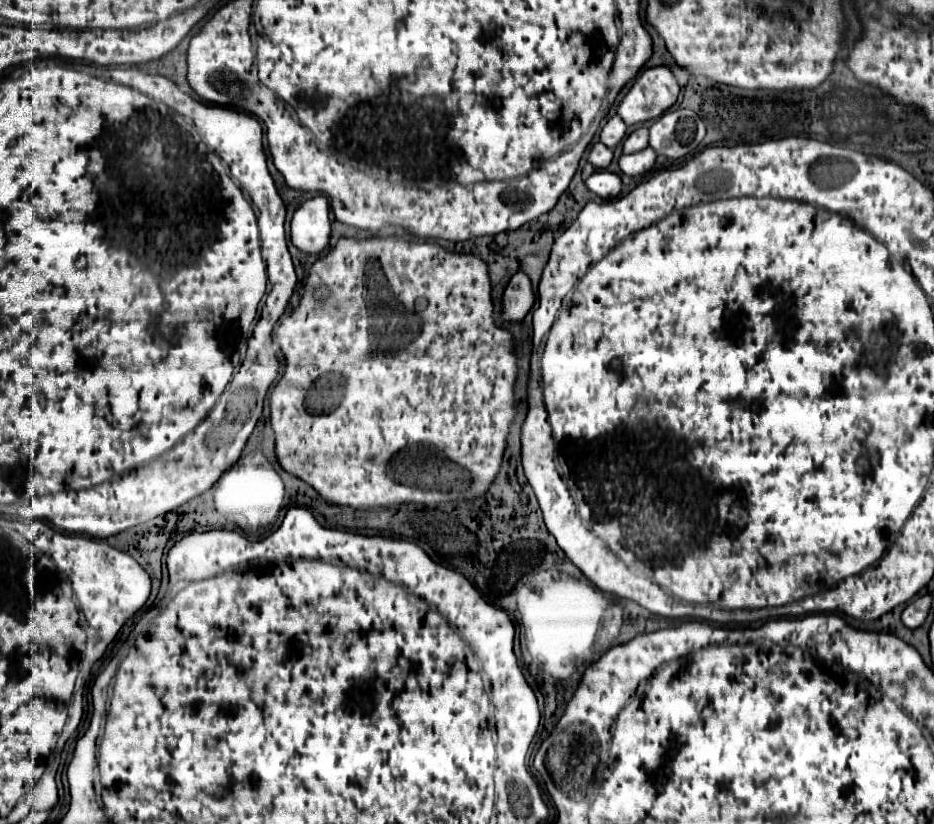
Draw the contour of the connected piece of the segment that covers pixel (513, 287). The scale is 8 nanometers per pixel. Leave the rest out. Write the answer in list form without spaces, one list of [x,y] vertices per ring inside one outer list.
[[[523,271],[515,273],[503,295],[503,311],[501,311],[503,319],[521,321],[529,313],[533,303],[535,303],[535,293],[531,279]]]

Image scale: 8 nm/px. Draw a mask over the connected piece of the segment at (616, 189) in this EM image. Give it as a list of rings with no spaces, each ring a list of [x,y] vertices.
[[[595,171],[585,183],[587,183],[589,191],[593,191],[595,195],[599,195],[605,201],[615,199],[621,193],[621,179],[619,179],[619,175],[609,173],[609,171]]]

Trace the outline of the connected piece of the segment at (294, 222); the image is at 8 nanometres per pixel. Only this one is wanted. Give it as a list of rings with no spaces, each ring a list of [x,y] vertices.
[[[323,195],[303,201],[291,219],[291,241],[305,253],[319,253],[329,243],[329,201]]]

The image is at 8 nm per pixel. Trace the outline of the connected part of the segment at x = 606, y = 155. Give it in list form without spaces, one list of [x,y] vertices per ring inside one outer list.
[[[595,143],[587,157],[587,161],[597,169],[605,169],[611,163],[611,159],[613,159],[613,151],[609,147],[605,147],[603,143]]]

